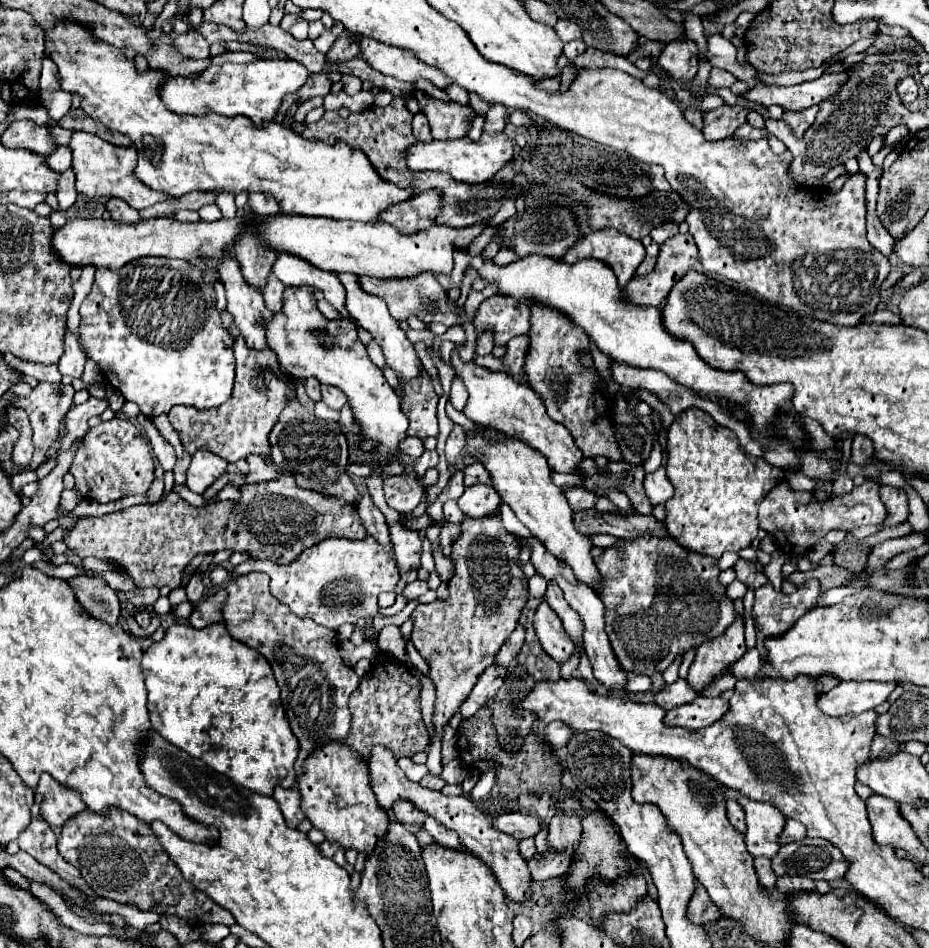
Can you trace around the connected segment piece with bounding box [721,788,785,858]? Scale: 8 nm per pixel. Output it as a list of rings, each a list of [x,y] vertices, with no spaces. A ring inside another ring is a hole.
[[[721,788],[725,800],[737,800],[747,816],[747,832],[745,832],[745,844],[753,858],[765,856],[773,858],[779,850],[777,836],[781,834],[785,826],[785,816],[775,808],[769,806],[769,802],[755,802],[745,798],[737,790]]]

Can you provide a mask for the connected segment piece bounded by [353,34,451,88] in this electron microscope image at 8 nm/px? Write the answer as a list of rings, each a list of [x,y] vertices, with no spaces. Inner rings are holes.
[[[353,34],[353,38],[359,44],[359,54],[375,70],[379,70],[385,76],[393,76],[393,78],[405,80],[405,82],[415,82],[419,78],[427,78],[435,86],[441,86],[441,88],[451,84],[449,78],[445,78],[445,74],[439,74],[439,70],[433,66],[425,66],[425,62],[421,62],[415,54],[409,54],[409,50],[385,46],[381,42],[373,42],[373,38],[357,36],[357,34]]]

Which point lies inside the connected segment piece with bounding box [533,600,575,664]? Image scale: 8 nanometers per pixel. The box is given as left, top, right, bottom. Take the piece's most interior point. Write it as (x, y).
(548, 626)

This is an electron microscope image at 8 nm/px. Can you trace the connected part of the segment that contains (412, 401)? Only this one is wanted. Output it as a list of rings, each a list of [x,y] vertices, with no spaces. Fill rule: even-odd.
[[[425,374],[425,378],[421,378],[421,382],[413,382],[413,386],[405,386],[405,382],[401,382],[401,384],[403,384],[403,390],[405,390],[405,400],[401,402],[401,408],[409,418],[409,436],[419,436],[419,438],[437,436],[437,430],[439,430],[437,400],[439,400],[439,396],[433,392],[429,376]]]

